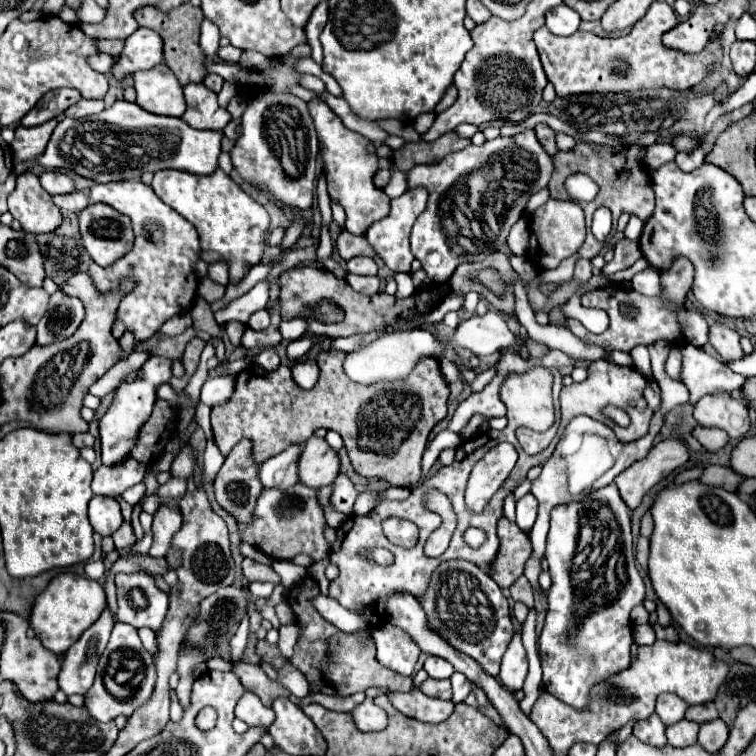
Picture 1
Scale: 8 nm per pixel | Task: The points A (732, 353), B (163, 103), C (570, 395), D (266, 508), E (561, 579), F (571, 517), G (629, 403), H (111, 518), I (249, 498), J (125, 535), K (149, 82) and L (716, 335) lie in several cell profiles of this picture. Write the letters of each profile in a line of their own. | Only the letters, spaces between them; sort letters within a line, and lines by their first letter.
A L
B K
C G
D
E F
H
I
J

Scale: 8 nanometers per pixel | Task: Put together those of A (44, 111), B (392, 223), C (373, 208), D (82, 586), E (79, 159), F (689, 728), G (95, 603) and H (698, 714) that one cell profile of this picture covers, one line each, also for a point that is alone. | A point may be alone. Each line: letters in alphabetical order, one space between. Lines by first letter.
A
B
C
D G
E
F
H

